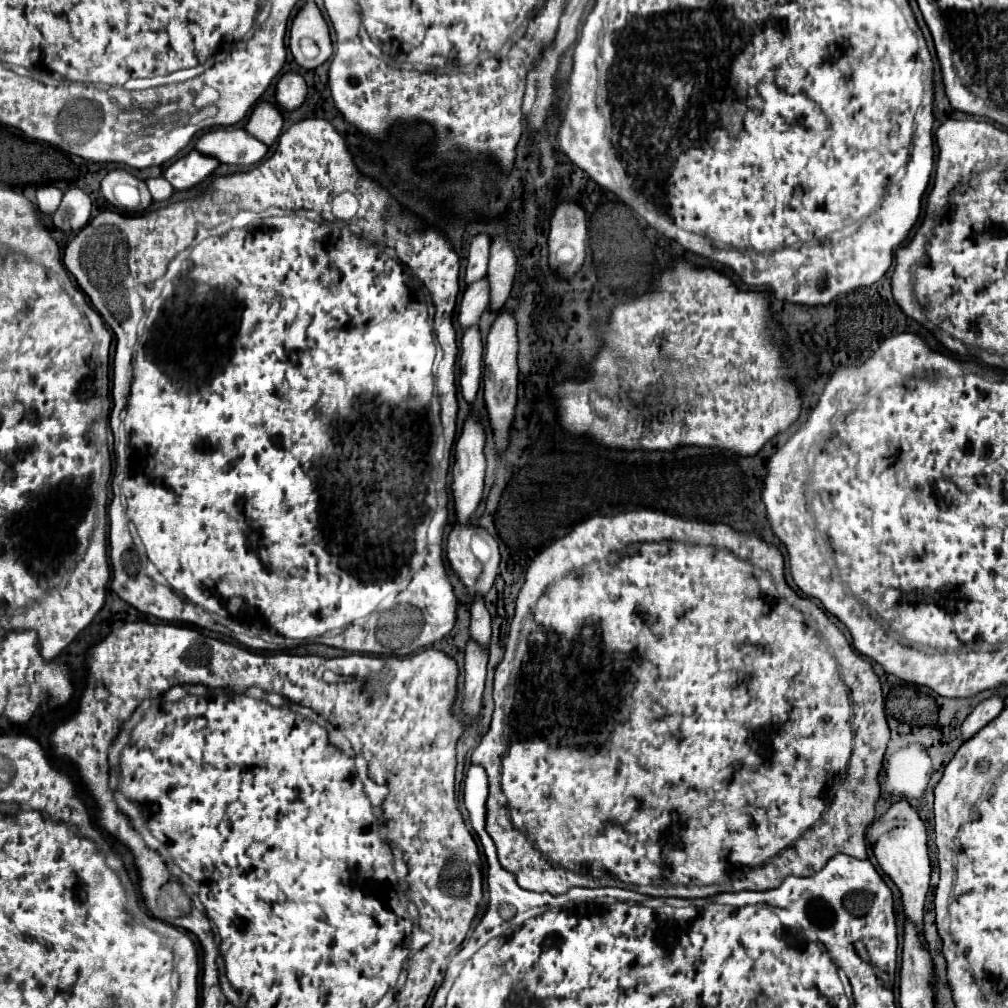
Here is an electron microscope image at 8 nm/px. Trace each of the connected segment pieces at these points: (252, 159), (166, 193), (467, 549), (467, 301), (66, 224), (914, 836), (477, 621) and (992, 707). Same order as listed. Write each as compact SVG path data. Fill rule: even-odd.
M245 128L209 130L197 140L195 148L207 156L215 156L219 162L237 166L257 164L267 154L267 146L245 132Z
M159 176L159 178L149 178L147 180L147 188L149 188L149 192L151 192L151 196L153 196L153 200L167 200L169 196L171 196L171 192L173 192L173 186L163 178L163 176Z
M457 524L449 534L447 558L451 562L451 568L457 572L457 576L461 578L461 582L465 584L471 596L487 594L487 590L493 586L495 576L499 572L499 562L501 562L499 540L495 534L491 534L485 528L471 526L471 524Z
M481 278L473 282L463 294L463 302L459 308L459 324L463 326L463 330L467 326L477 324L479 316L487 306L489 306L489 280Z
M69 188L59 204L59 208L53 214L53 222L57 228L71 232L71 230L81 230L89 218L91 218L91 208L93 200L83 188Z
M899 800L891 804L891 808L867 828L867 840L873 846L873 854L877 856L881 870L901 890L905 916L911 918L917 924L917 928L923 928L923 904L925 904L925 894L929 888L929 874L931 874L925 822L919 818L919 814L911 808L907 800Z
M475 596L471 604L471 638L481 644L489 644L491 638L491 616L485 608L483 596Z
M991 696L983 702L979 702L975 706L975 710L969 714L969 718L963 722L961 726L961 732L963 732L963 738L971 738L977 730L981 730L985 724L989 724L1001 710L1003 710L1003 700L999 696Z

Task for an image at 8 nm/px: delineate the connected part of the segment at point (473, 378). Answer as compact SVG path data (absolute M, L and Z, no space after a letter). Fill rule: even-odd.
M467 328L461 340L461 394L471 404L477 396L479 384L481 384L481 362L483 362L483 342L481 342L481 330Z

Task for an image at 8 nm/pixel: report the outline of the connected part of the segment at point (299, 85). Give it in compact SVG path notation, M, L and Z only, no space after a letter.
M289 70L277 82L277 104L283 110L295 110L307 96L307 82L301 72Z

